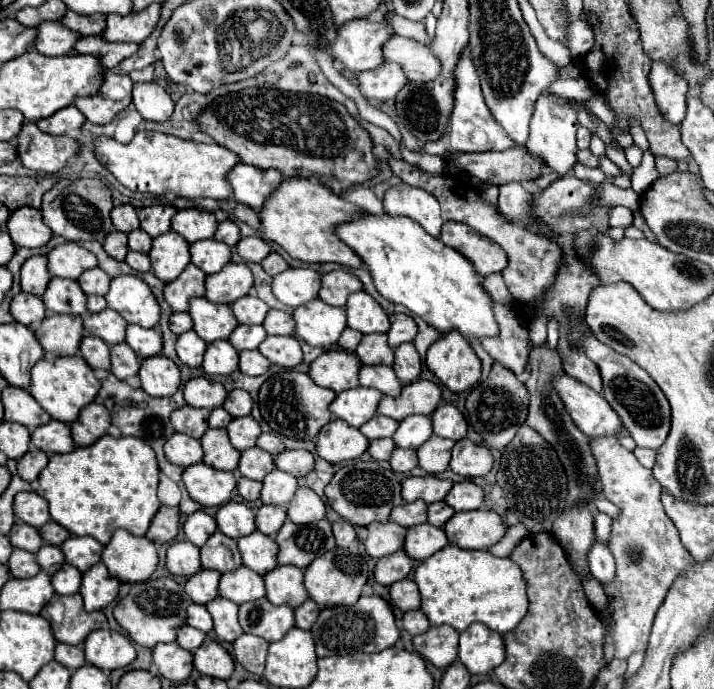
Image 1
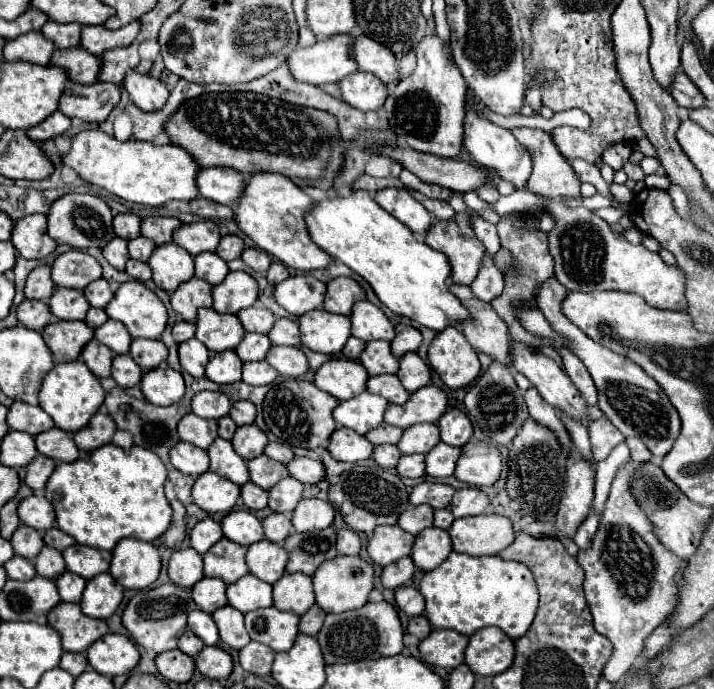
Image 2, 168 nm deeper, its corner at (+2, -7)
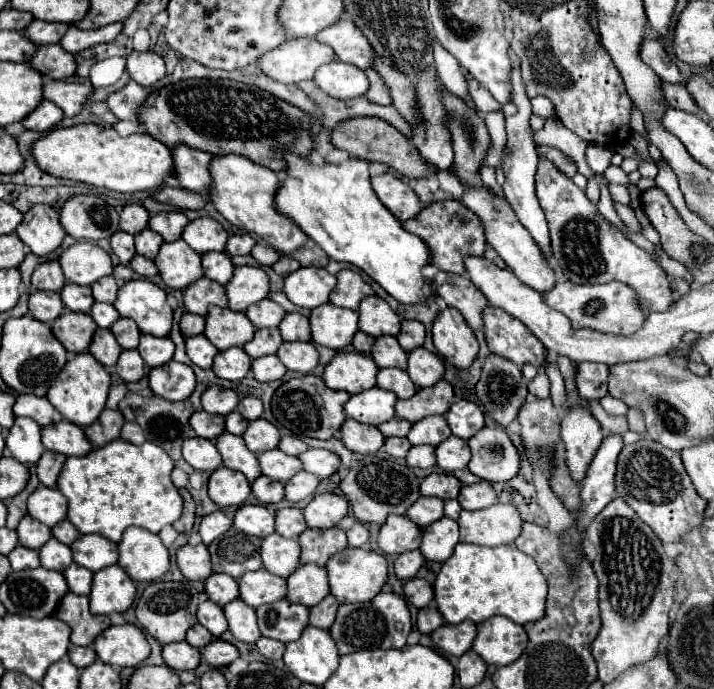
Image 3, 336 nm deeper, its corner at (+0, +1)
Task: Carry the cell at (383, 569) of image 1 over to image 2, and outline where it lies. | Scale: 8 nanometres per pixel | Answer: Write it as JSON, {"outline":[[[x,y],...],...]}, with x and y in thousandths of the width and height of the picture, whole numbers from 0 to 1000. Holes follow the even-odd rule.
{"outline":[[[562,810],[545,821],[536,824],[536,833],[534,833],[534,845],[539,853],[559,853],[564,851],[567,845],[576,842],[581,830],[581,819],[576,810]]]}

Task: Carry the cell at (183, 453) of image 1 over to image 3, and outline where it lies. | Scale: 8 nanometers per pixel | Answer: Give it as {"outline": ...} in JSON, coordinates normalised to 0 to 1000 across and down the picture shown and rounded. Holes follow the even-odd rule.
{"outline":[[[262,636],[262,642],[256,642],[256,665],[273,682],[298,685],[310,676],[310,659],[301,644],[287,636]]]}

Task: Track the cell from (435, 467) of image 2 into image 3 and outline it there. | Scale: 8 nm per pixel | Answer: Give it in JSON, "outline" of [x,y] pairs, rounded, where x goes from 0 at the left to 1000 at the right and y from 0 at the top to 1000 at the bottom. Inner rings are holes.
{"outline":[[[629,633],[626,639],[620,639],[609,650],[609,659],[612,659],[612,676],[620,679],[623,685],[646,682],[660,668],[660,656],[657,656],[654,639],[640,636],[640,633]]]}

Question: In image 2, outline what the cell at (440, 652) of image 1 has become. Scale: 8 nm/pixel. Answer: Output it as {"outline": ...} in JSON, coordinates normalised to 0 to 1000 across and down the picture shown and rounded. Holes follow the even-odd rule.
{"outline":[[[606,914],[590,935],[590,955],[604,967],[618,967],[626,972],[648,964],[648,946],[657,926],[637,914]]]}

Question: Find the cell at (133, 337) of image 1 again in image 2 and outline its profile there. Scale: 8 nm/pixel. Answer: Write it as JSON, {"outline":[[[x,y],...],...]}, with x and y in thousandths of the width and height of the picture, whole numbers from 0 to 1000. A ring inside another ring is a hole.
{"outline":[[[186,493],[181,514],[206,540],[228,531],[237,511],[225,493]]]}

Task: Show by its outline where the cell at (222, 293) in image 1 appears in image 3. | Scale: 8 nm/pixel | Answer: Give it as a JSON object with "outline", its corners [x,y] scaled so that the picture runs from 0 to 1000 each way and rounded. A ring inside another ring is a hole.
{"outline":[[[332,386],[326,403],[315,412],[321,447],[343,453],[346,444],[374,433],[377,401],[363,386]]]}

